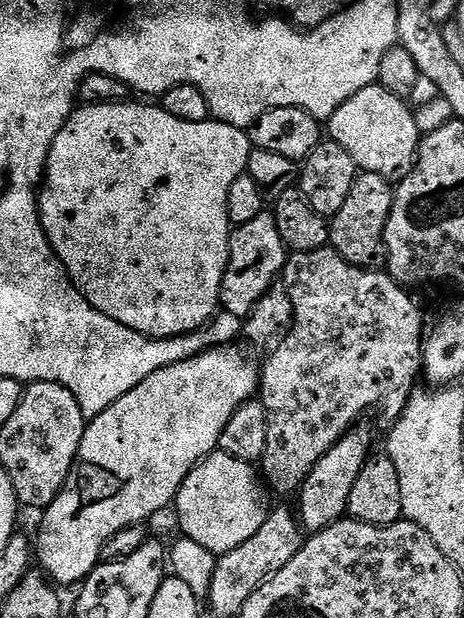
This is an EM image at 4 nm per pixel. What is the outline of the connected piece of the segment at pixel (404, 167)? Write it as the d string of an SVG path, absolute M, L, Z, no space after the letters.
M377 82L365 90L353 94L326 121L325 128L337 146L345 146L353 162L363 172L372 172L381 178L398 182L415 168L415 157L419 154L421 133L417 130L415 112L407 100L389 94Z

